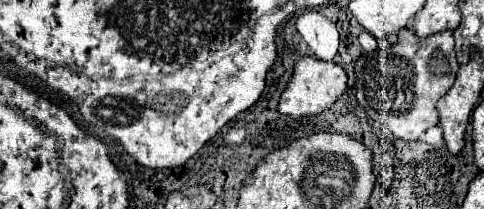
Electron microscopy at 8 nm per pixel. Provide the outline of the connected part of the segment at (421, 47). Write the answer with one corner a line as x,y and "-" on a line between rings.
405,29
397,45
381,45
375,53
361,55
355,65
357,101
397,139
417,141
429,127
439,123
435,103
451,89
457,71
459,63
455,59
453,31
417,39
411,29

